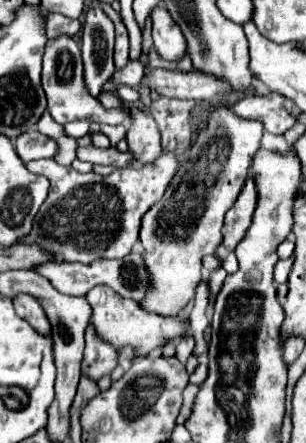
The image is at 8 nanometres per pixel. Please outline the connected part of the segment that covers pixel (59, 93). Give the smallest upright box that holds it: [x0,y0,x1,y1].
[42,37,130,125]

